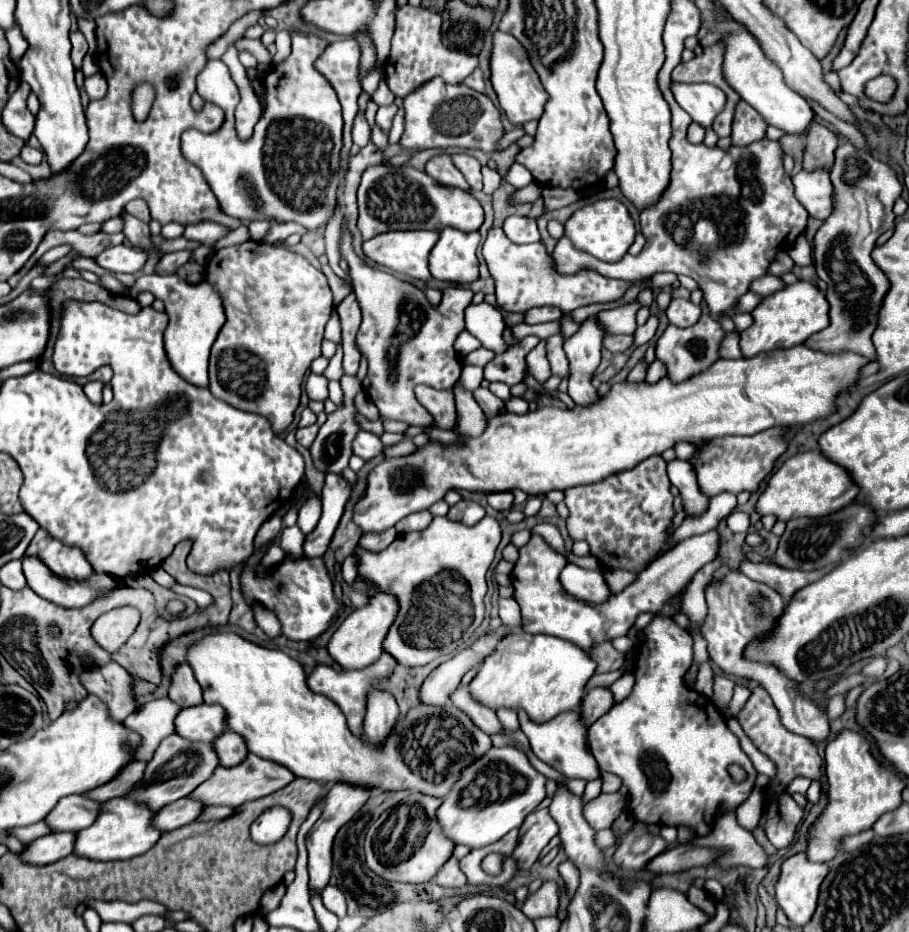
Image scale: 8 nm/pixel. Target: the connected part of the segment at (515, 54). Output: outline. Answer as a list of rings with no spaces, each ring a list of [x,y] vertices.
[[[497,31],[493,35],[493,55],[491,55],[491,83],[499,97],[499,107],[505,111],[507,119],[513,125],[525,125],[527,121],[539,121],[545,103],[549,99],[547,91],[543,89],[535,69],[529,63],[529,55],[525,53],[523,45],[511,37],[509,33]]]

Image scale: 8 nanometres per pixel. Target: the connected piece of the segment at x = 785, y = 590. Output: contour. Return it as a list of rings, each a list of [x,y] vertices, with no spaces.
[[[743,561],[741,567],[739,567],[739,571],[745,573],[747,577],[751,577],[753,581],[761,581],[761,583],[773,587],[789,603],[799,589],[803,589],[803,587],[819,581],[833,567],[837,567],[837,565],[827,565],[821,571],[805,573],[805,571],[781,569],[781,567],[771,565],[771,563],[751,563],[751,561]]]

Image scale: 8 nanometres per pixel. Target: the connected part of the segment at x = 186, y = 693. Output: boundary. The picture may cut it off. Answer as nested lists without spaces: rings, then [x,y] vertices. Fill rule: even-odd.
[[[179,663],[175,667],[171,675],[171,685],[169,685],[169,699],[181,707],[193,707],[203,703],[201,687],[197,685],[193,671],[187,663]]]

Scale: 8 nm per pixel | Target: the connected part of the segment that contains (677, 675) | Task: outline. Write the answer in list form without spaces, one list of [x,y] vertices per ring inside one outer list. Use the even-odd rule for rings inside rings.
[[[653,617],[653,621],[645,627],[645,641],[643,641],[641,647],[639,647],[639,655],[637,655],[637,663],[635,663],[635,673],[633,673],[635,679],[637,679],[637,683],[635,683],[635,687],[633,687],[633,693],[631,693],[627,699],[623,699],[621,703],[615,703],[609,713],[605,713],[603,717],[599,717],[599,719],[589,727],[589,745],[591,745],[591,753],[593,753],[593,757],[597,759],[599,767],[601,767],[603,771],[615,773],[615,775],[619,775],[619,777],[623,779],[623,785],[629,789],[629,811],[631,811],[631,815],[633,815],[637,821],[655,823],[655,825],[671,825],[671,827],[689,825],[689,827],[695,829],[697,835],[703,837],[703,835],[709,835],[709,831],[713,829],[715,817],[717,817],[723,809],[737,809],[737,805],[743,803],[743,801],[749,797],[749,793],[751,793],[751,789],[753,789],[753,781],[755,781],[755,777],[757,777],[757,771],[753,769],[749,757],[741,751],[739,739],[729,731],[729,727],[725,725],[725,719],[723,719],[721,711],[715,707],[715,703],[713,703],[709,697],[705,697],[705,695],[701,695],[701,693],[697,693],[697,691],[693,691],[693,689],[689,689],[689,687],[685,685],[685,679],[683,679],[683,677],[685,677],[685,673],[689,671],[691,663],[693,663],[693,639],[691,639],[691,635],[689,635],[685,629],[677,627],[671,617]],[[733,763],[741,765],[741,767],[747,771],[745,781],[735,783],[735,781],[731,779],[731,775],[729,775],[727,769],[729,769],[729,765],[733,765]]]

